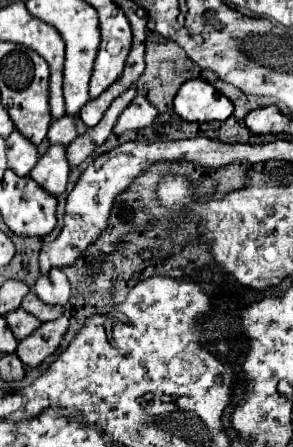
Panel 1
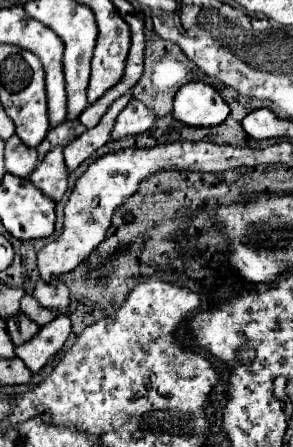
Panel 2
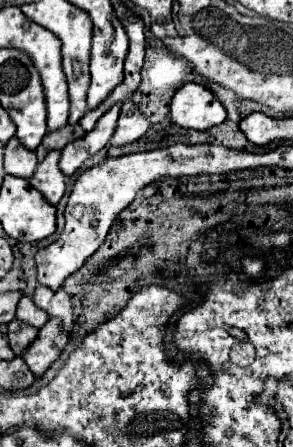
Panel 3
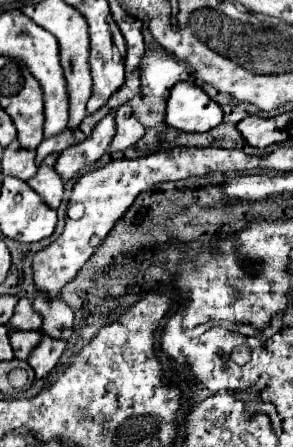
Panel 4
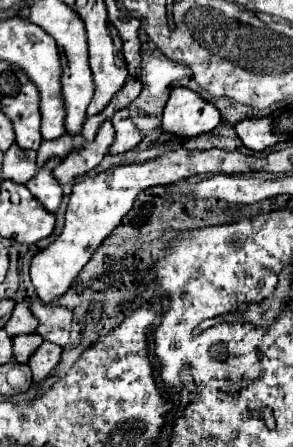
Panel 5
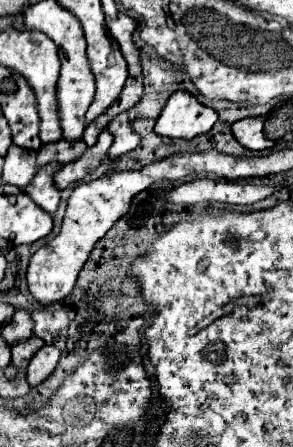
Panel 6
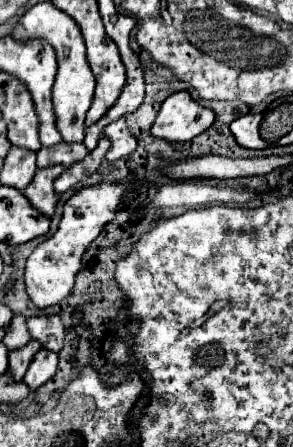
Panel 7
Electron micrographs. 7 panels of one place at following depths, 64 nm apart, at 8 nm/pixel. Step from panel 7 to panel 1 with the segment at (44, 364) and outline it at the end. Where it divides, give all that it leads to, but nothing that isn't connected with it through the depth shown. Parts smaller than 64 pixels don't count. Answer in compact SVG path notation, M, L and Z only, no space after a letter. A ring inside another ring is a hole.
M60 316L58 320L44 322L32 336L18 342L16 354L26 366L38 366L44 358L48 358L60 344L64 332L68 328L68 318Z

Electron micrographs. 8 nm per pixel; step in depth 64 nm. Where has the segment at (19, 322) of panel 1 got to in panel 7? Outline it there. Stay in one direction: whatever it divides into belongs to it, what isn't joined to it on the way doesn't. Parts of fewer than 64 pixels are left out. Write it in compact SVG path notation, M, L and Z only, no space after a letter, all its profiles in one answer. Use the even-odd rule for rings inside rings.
M30 340L24 348L18 348L16 352L10 352L10 372L14 376L14 380L22 380L32 358L36 356L36 352L40 350L40 342L38 340Z

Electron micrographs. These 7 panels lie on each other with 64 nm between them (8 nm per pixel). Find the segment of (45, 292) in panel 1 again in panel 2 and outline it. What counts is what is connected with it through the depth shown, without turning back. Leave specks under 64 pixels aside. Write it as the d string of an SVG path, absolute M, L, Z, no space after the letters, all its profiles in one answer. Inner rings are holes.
M42 280L36 282L34 298L50 310L58 310L60 314L68 312L70 296L68 296L68 286L62 280L52 280L52 284L44 284Z

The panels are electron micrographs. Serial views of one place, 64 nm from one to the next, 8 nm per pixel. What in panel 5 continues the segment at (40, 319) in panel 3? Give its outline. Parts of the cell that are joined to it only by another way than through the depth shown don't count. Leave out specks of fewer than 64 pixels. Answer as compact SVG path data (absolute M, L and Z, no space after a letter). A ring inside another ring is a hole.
M16 304L12 318L8 320L8 324L4 326L4 330L8 332L8 336L16 336L16 334L26 334L26 332L34 332L38 326L34 314L30 312L28 304Z

